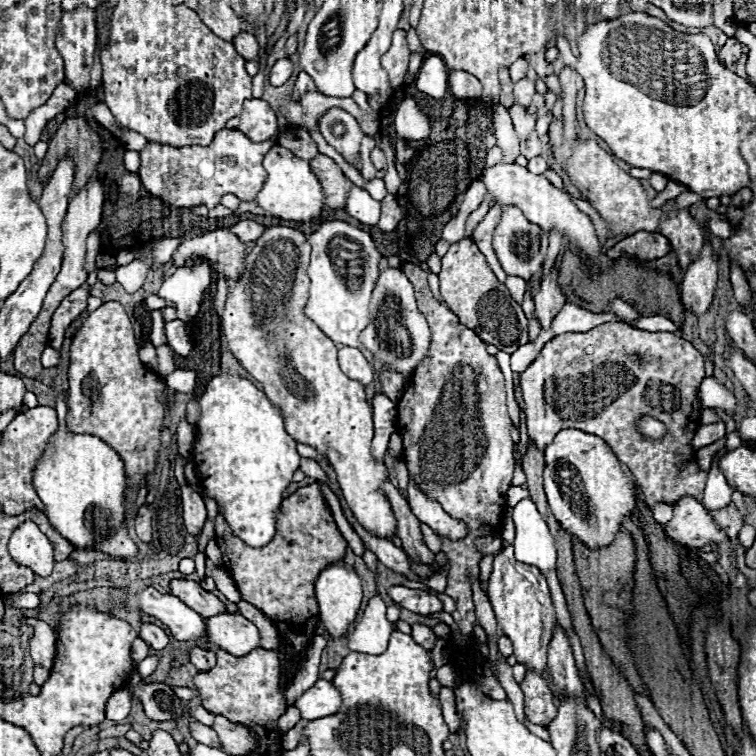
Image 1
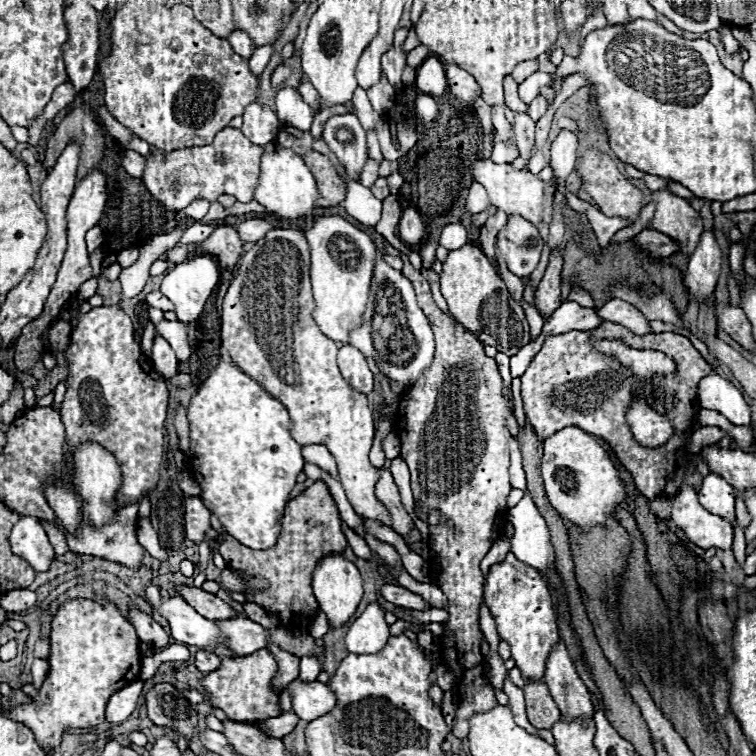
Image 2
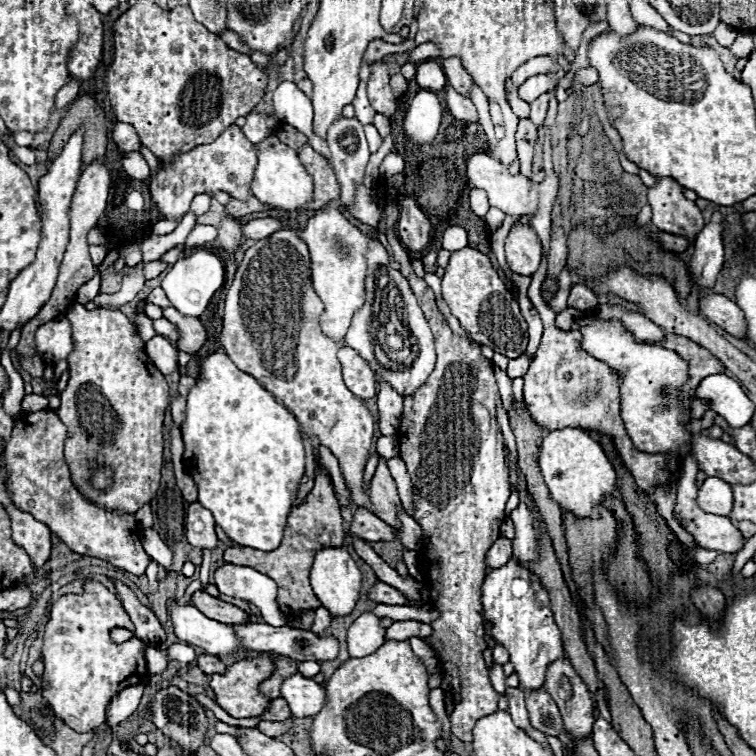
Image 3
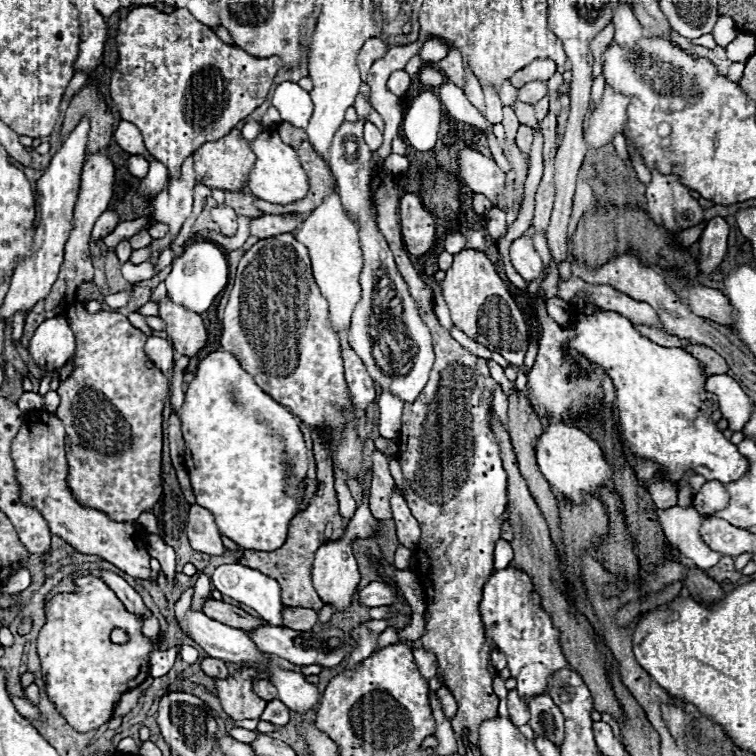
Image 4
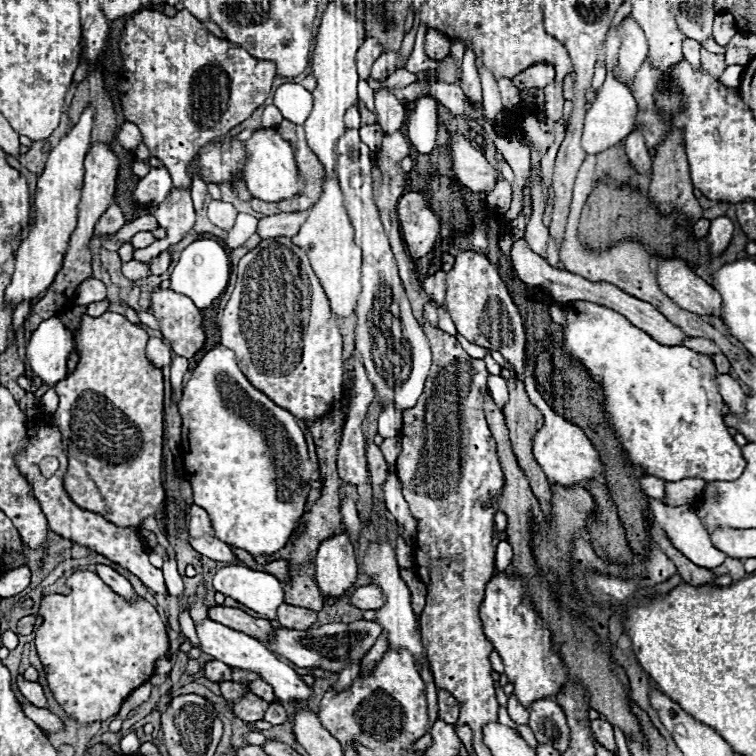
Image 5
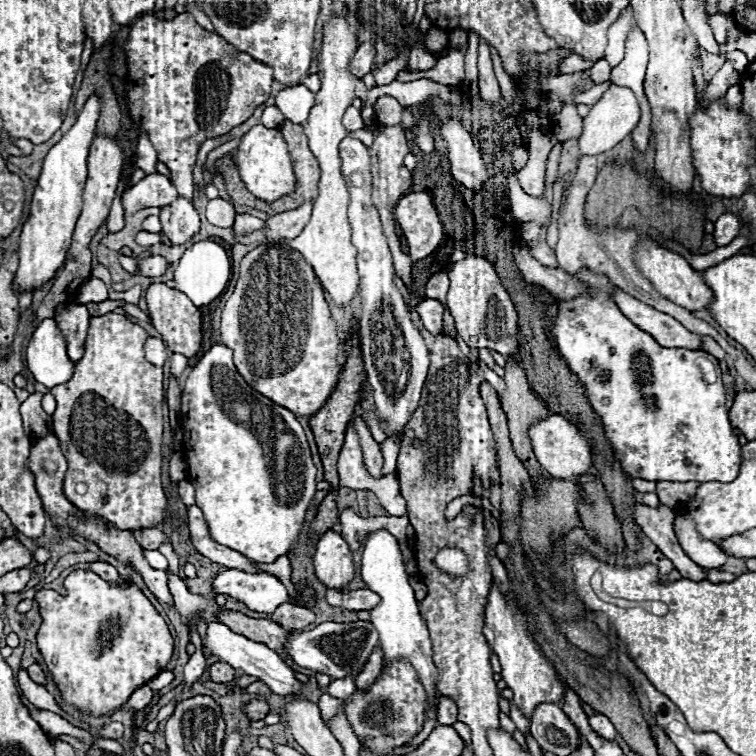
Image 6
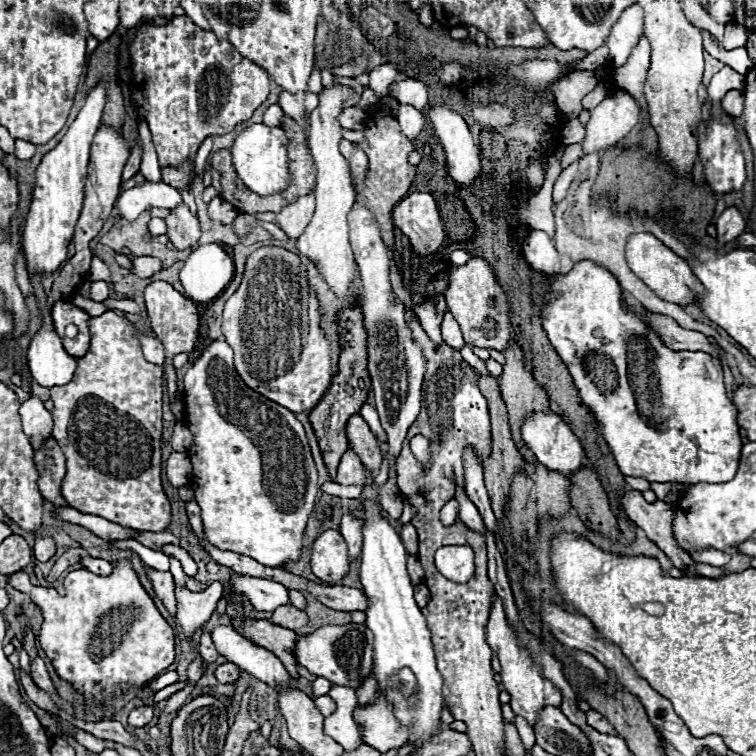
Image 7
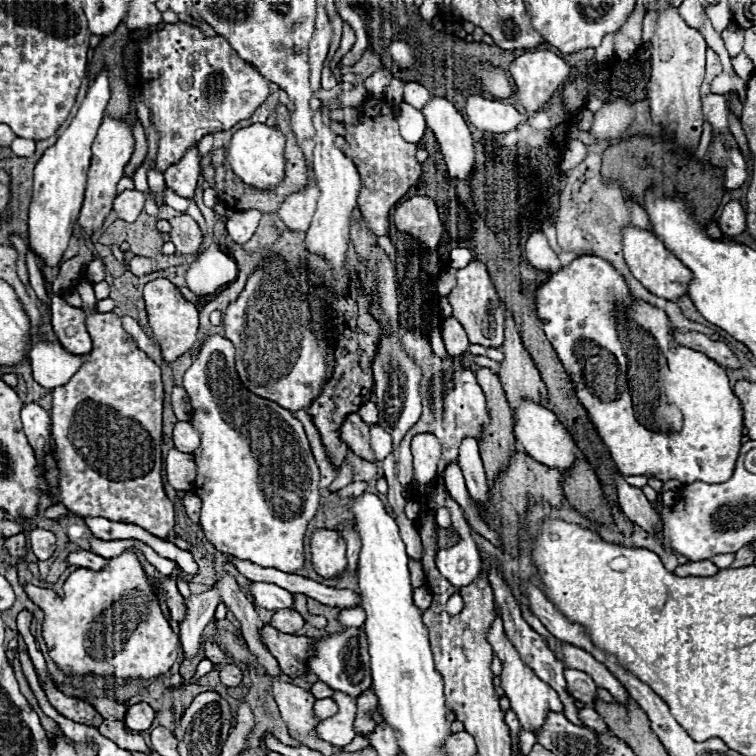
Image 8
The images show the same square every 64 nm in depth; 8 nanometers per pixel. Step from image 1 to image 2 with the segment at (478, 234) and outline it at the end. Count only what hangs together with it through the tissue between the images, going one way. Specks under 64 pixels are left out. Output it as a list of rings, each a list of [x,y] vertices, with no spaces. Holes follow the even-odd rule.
[[[502,210],[496,212],[496,216],[490,216],[486,220],[486,224],[482,226],[480,230],[480,244],[482,244],[482,250],[484,254],[492,260],[492,264],[496,264],[496,258],[494,258],[494,240],[496,240],[496,234],[500,232],[500,228],[506,224],[506,214],[502,214]]]

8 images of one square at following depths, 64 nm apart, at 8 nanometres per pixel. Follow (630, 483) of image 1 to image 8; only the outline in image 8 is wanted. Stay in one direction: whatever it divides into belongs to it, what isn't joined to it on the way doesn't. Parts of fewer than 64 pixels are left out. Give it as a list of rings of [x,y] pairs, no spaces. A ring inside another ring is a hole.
[[[522,400],[520,406],[514,412],[514,436],[518,440],[520,446],[524,446],[524,450],[536,460],[542,462],[550,468],[570,468],[574,464],[574,460],[578,458],[578,448],[574,444],[574,440],[570,438],[570,434],[566,432],[566,428],[558,422],[556,414],[550,412],[548,408],[530,402],[530,400]]]

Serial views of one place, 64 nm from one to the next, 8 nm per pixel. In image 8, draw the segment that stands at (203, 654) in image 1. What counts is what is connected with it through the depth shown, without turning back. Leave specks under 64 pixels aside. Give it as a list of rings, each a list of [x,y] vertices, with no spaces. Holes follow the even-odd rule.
[[[228,664],[220,670],[220,680],[222,680],[224,686],[240,686],[242,678],[244,678],[242,668],[236,666],[236,664]]]

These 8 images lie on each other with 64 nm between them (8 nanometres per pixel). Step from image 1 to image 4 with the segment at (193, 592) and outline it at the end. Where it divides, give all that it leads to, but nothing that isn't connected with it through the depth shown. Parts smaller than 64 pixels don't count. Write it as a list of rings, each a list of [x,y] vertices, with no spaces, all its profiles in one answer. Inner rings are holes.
[[[206,600],[204,614],[208,618],[214,618],[214,620],[226,624],[226,626],[234,626],[234,628],[244,630],[244,632],[254,632],[254,630],[258,630],[266,624],[262,618],[254,618],[254,616],[246,614],[244,610],[240,610],[240,608],[218,602],[218,600]]]

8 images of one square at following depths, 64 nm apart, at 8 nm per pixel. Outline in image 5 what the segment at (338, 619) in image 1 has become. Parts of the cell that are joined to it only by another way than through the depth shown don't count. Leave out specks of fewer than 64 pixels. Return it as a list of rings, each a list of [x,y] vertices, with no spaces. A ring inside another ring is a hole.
[[[348,534],[326,538],[318,548],[314,564],[316,584],[324,596],[344,596],[358,576],[358,566]]]

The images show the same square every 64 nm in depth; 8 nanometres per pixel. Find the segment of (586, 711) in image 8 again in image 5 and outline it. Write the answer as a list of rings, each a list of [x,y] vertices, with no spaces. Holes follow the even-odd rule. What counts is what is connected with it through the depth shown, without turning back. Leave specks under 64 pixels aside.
[[[598,718],[598,720],[590,720],[590,728],[596,736],[598,742],[602,742],[602,746],[606,746],[608,750],[614,750],[618,752],[616,748],[616,742],[614,742],[614,728],[610,722],[606,722],[604,718]]]

